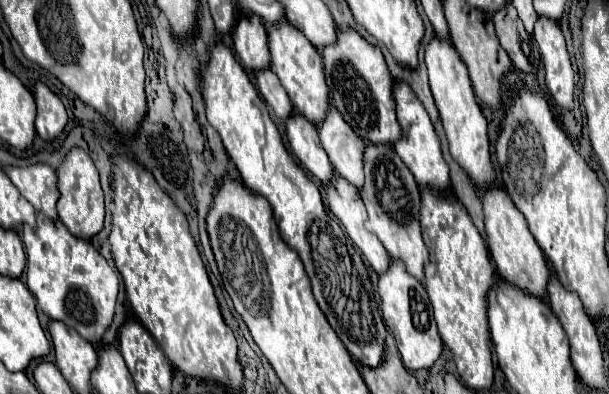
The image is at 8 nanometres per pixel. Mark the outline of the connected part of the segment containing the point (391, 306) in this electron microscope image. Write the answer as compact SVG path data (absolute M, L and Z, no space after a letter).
M392 262L390 268L384 274L380 274L378 294L380 294L380 300L382 300L382 304L380 304L382 318L384 318L384 322L388 326L388 330L396 338L396 344L398 344L404 366L410 368L410 370L420 370L420 368L428 370L442 354L442 340L440 340L440 334L436 330L436 326L430 326L428 330L416 330L414 324L412 324L410 300L412 300L412 294L424 294L422 284L414 276L410 276L406 272L402 262Z

